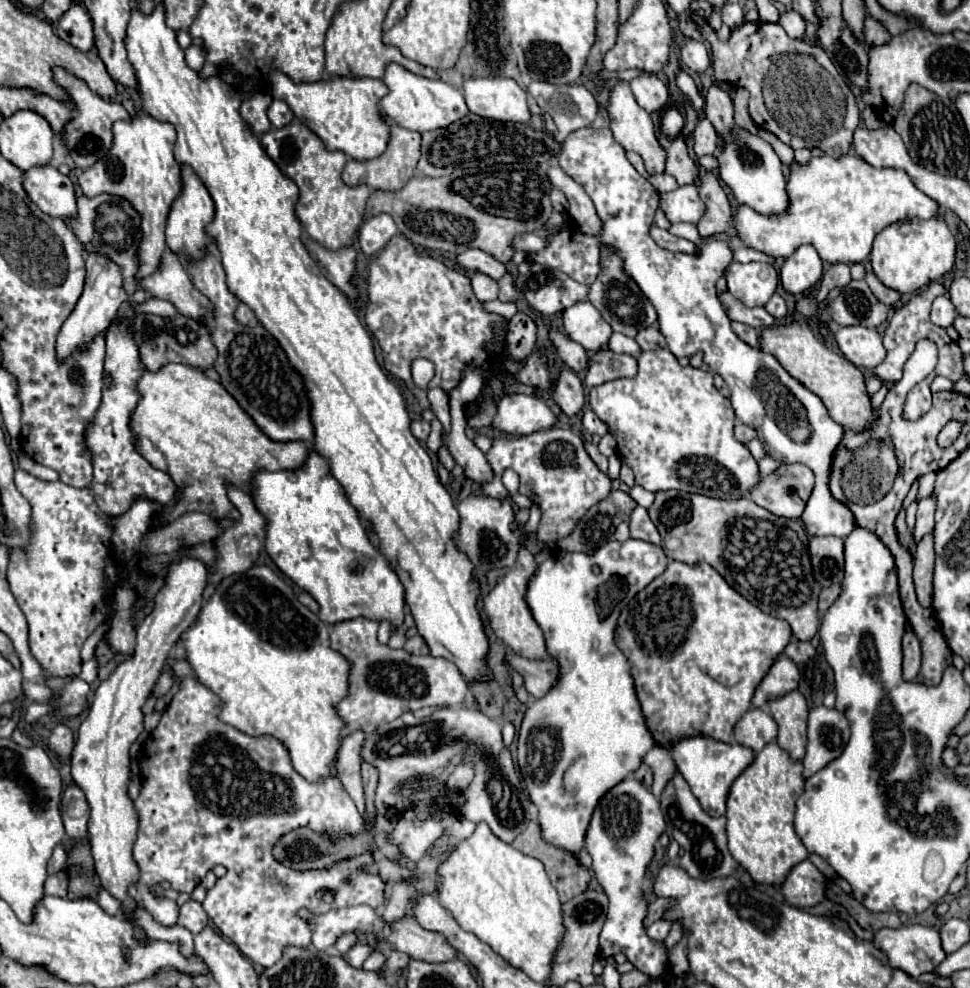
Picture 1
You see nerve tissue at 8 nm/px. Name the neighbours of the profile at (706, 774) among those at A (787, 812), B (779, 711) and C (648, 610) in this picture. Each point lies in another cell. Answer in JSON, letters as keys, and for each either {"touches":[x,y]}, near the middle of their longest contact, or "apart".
{"A":{"touches":[732,782]},"B":"apart","C":{"touches":[703,735]}}

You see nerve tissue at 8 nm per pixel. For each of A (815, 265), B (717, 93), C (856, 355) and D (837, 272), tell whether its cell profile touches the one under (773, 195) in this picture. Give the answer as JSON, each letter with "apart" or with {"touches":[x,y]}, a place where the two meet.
{"A":"apart","B":{"touches":[728,131]},"C":"apart","D":"apart"}

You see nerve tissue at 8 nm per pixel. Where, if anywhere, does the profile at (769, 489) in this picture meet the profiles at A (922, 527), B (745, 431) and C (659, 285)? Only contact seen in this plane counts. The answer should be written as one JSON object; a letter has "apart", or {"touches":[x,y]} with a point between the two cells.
{"A":"apart","B":"apart","C":{"touches":[813,484]}}

